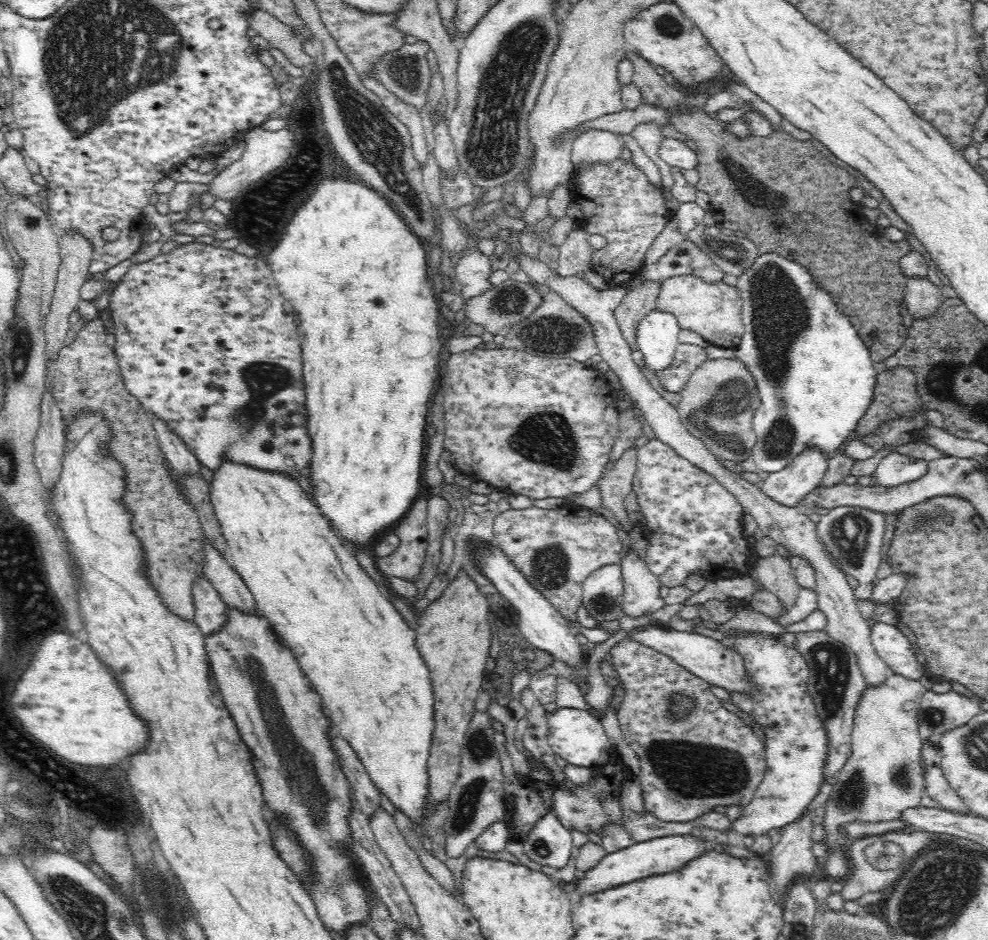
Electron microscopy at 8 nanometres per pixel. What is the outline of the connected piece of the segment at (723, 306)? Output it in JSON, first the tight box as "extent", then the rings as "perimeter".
{"extent":[651,275,740,346],"perimeter":[[[670,275],[655,281],[651,305],[656,310],[671,314],[680,327],[696,331],[708,342],[722,346],[726,342],[730,344],[732,336],[740,330],[737,300],[735,287],[722,281],[706,284],[693,276]]]}

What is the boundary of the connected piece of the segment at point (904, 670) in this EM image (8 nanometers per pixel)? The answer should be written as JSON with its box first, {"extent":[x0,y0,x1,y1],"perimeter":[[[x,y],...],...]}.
{"extent":[867,619,922,679],"perimeter":[[[871,619],[867,622],[868,640],[878,656],[889,667],[892,673],[918,679],[922,670],[915,659],[907,634],[900,634],[894,626]]]}

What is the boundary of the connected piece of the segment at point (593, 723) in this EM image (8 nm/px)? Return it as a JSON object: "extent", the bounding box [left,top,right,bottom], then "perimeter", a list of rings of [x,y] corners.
{"extent":[544,705,612,767],"perimeter":[[[562,705],[554,710],[545,712],[546,728],[548,734],[544,740],[550,746],[550,750],[568,763],[591,767],[592,765],[604,764],[612,758],[612,747],[608,743],[600,720],[596,720],[584,710],[574,706]]]}

